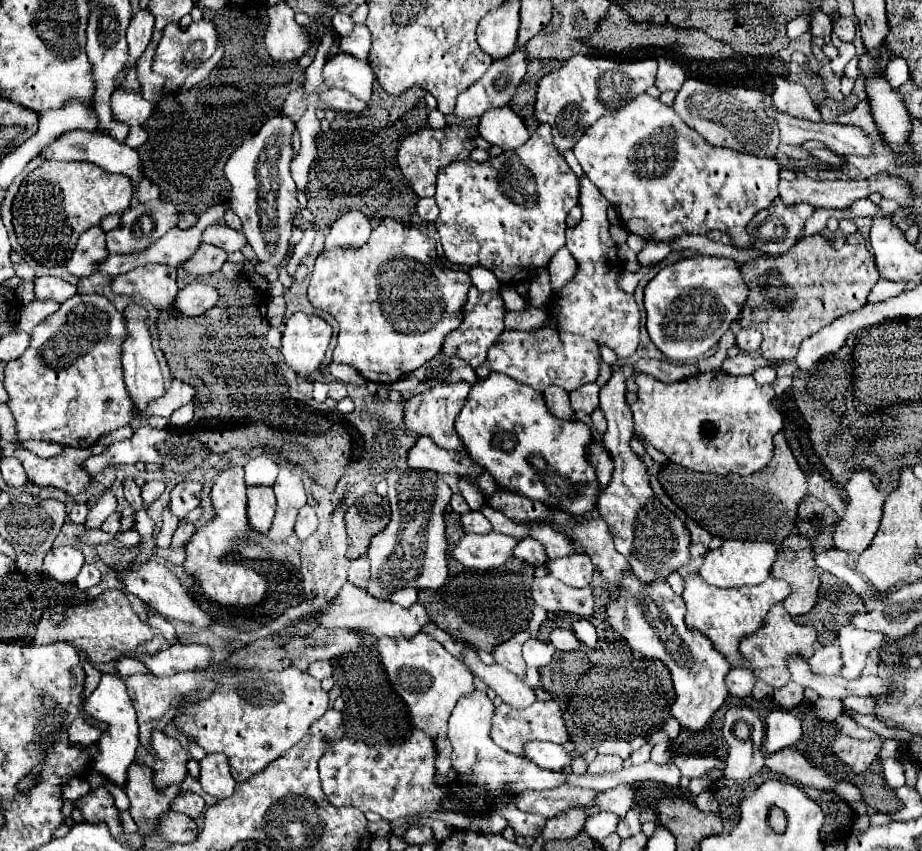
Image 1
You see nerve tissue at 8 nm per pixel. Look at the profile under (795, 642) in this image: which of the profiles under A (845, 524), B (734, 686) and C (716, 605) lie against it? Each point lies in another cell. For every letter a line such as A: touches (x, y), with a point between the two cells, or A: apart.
A: apart
B: touches (753, 672)
C: touches (752, 632)

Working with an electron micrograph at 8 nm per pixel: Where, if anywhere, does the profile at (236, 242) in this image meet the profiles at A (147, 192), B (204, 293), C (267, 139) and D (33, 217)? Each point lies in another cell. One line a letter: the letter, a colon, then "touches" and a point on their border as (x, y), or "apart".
A: apart
B: apart
C: touches (244, 235)
D: apart

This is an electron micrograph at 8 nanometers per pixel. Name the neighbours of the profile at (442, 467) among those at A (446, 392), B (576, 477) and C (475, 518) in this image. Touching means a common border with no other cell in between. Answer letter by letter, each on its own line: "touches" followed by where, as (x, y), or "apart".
A: touches (442, 447)
B: touches (475, 463)
C: apart

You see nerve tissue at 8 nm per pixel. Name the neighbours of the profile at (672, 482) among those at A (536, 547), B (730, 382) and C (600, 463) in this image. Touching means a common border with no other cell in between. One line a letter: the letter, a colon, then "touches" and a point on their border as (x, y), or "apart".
A: apart
B: touches (730, 473)
C: apart

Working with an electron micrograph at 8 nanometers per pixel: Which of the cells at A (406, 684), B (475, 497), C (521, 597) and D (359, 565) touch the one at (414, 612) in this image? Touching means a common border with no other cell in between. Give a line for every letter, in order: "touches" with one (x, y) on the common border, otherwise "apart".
A: touches (399, 637)
B: apart
C: touches (425, 610)
D: touches (356, 585)

